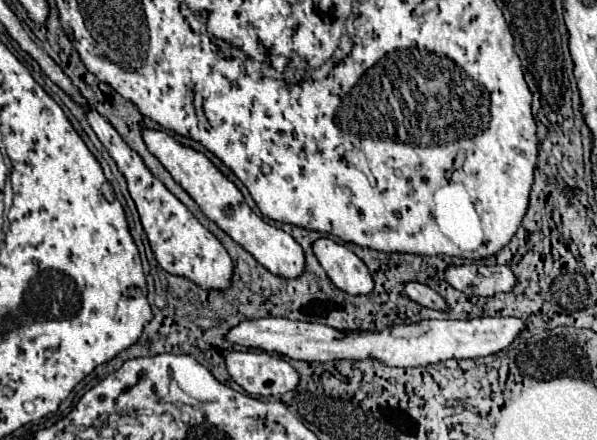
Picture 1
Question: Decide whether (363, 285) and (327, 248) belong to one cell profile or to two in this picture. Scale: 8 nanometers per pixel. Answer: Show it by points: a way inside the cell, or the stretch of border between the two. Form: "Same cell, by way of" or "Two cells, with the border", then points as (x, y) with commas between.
Same cell, by way of (348, 270)

